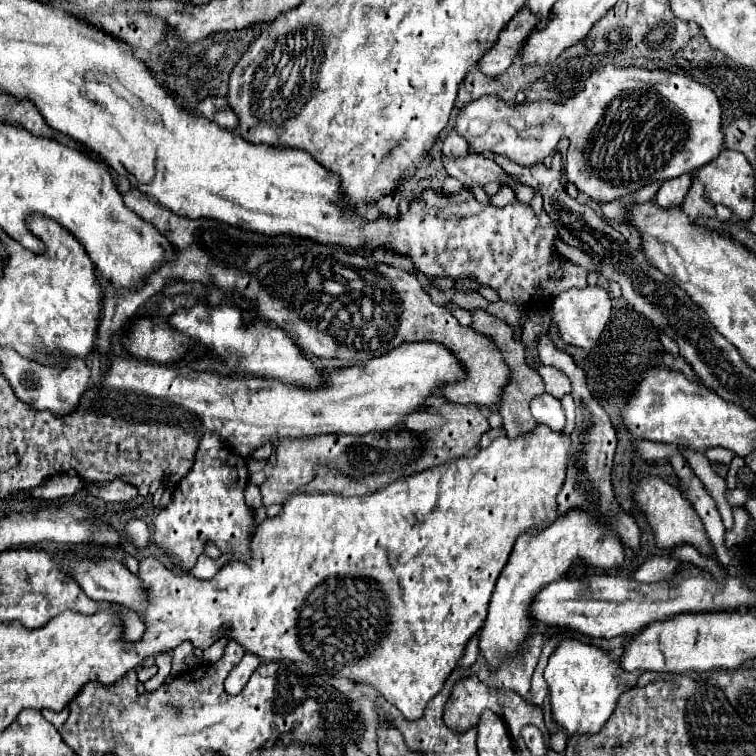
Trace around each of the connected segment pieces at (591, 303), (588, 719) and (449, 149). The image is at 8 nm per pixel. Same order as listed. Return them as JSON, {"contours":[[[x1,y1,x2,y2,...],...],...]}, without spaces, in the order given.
{"contours":[[[584,287,584,289,568,289,560,295,554,297,554,301,548,307,548,313,552,317,552,321,558,327,560,339,568,345,576,345,576,347,584,347,584,349,592,349,596,345,596,341,600,339,608,319,610,319,610,295,604,287]],[[576,639,562,641,544,671,544,679,550,687,552,721,568,735,568,739,572,735,592,735,600,731,600,727,612,715,618,697,636,685,638,675,640,671,628,673,620,669,618,661,606,657,606,653,598,647]],[[452,131,446,139,444,139,444,145,442,145,442,153,450,159,460,159,460,157,466,157,468,155,468,143,456,135,456,131]]]}

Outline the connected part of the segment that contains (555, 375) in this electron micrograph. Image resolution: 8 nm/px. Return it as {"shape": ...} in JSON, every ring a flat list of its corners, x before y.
{"shape":[[538,365,538,373,542,375,542,379,546,383,546,393,550,393,552,397,562,397,564,393,570,391,568,377,564,377,564,373,560,373,558,369]]}

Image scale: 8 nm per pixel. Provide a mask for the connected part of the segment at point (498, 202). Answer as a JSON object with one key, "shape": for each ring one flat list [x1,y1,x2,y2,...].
{"shape":[[502,186,497,194,490,197,493,205,497,207,504,207,508,203,516,199,514,191,507,186]]}

